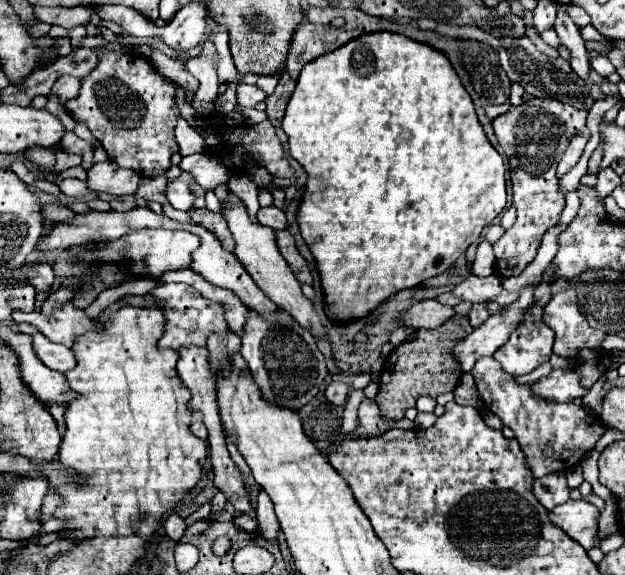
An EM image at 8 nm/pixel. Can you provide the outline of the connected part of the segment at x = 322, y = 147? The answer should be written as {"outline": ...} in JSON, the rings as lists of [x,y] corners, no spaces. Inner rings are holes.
{"outline":[[[390,31],[364,33],[356,39],[350,39],[350,43],[338,47],[338,51],[330,51],[330,55],[320,55],[318,59],[306,63],[298,77],[296,89],[288,101],[282,129],[288,135],[290,155],[298,163],[302,163],[308,173],[304,199],[298,209],[298,225],[304,241],[308,243],[316,259],[322,287],[326,293],[326,311],[332,319],[352,321],[358,317],[366,317],[370,311],[378,307],[380,301],[388,299],[392,293],[406,287],[416,287],[428,277],[446,271],[470,247],[470,243],[474,243],[480,237],[482,229],[488,223],[492,223],[506,207],[504,157],[488,141],[482,123],[478,121],[472,97],[468,95],[462,79],[458,77],[450,59],[442,51],[406,35]]]}

